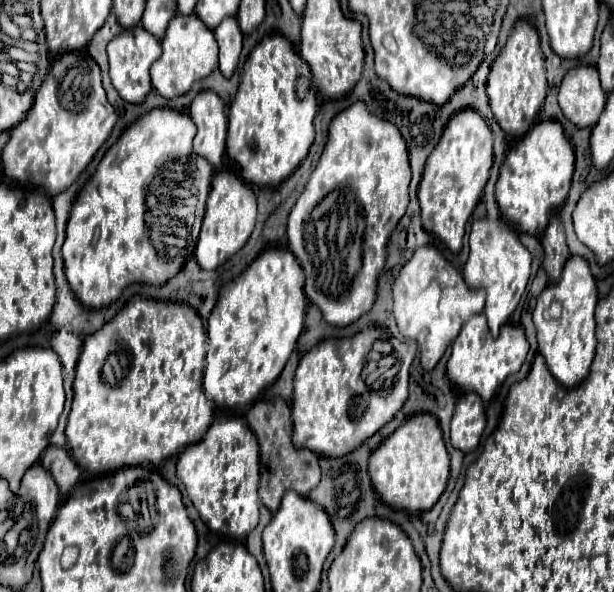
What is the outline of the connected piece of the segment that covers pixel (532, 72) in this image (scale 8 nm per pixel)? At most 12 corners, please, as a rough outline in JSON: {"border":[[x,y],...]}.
{"border":[[516,22],[486,92],[506,134],[534,126],[546,98],[540,38]]}

